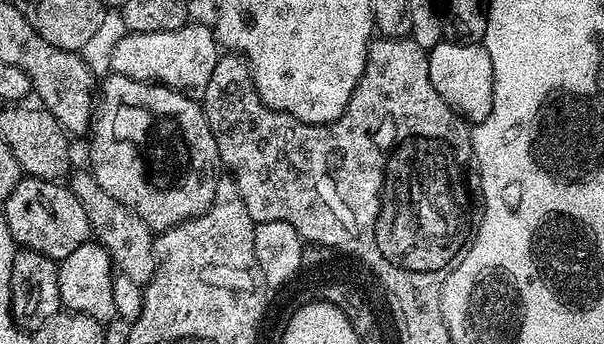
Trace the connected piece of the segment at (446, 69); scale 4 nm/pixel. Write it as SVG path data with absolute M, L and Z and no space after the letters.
M441 40L428 51L430 64L430 84L438 91L438 96L446 100L461 118L472 124L479 124L490 116L494 96L494 68L483 44L473 44L463 40Z

